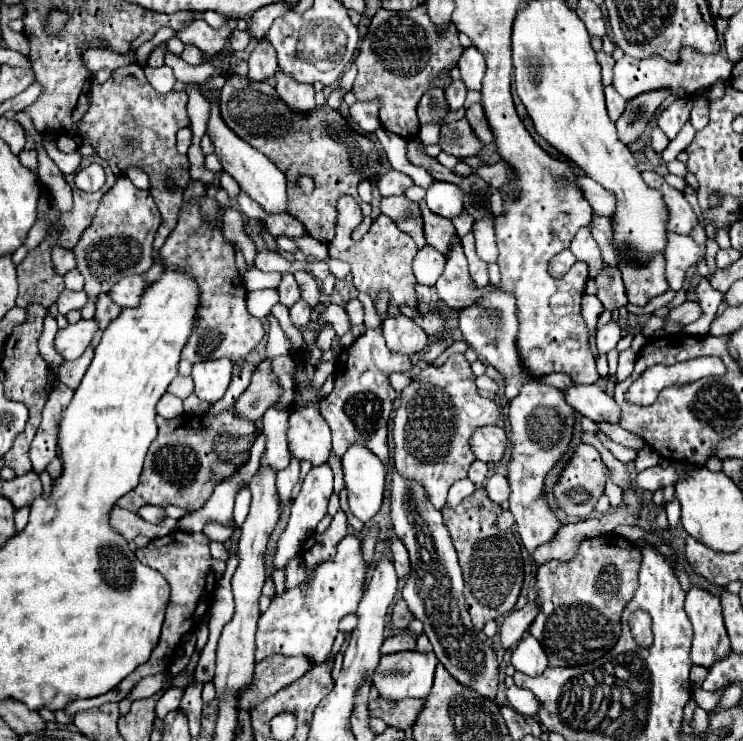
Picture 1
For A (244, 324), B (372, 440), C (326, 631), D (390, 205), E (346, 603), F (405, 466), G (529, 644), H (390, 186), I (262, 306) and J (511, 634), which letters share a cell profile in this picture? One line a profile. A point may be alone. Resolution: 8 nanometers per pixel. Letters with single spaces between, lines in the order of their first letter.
A
B
C E
D
F
G
H
I
J

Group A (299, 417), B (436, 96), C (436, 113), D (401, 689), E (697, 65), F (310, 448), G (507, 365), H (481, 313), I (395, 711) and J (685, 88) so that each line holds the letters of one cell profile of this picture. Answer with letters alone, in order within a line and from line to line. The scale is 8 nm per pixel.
A F
B C
D
E J
G H
I

